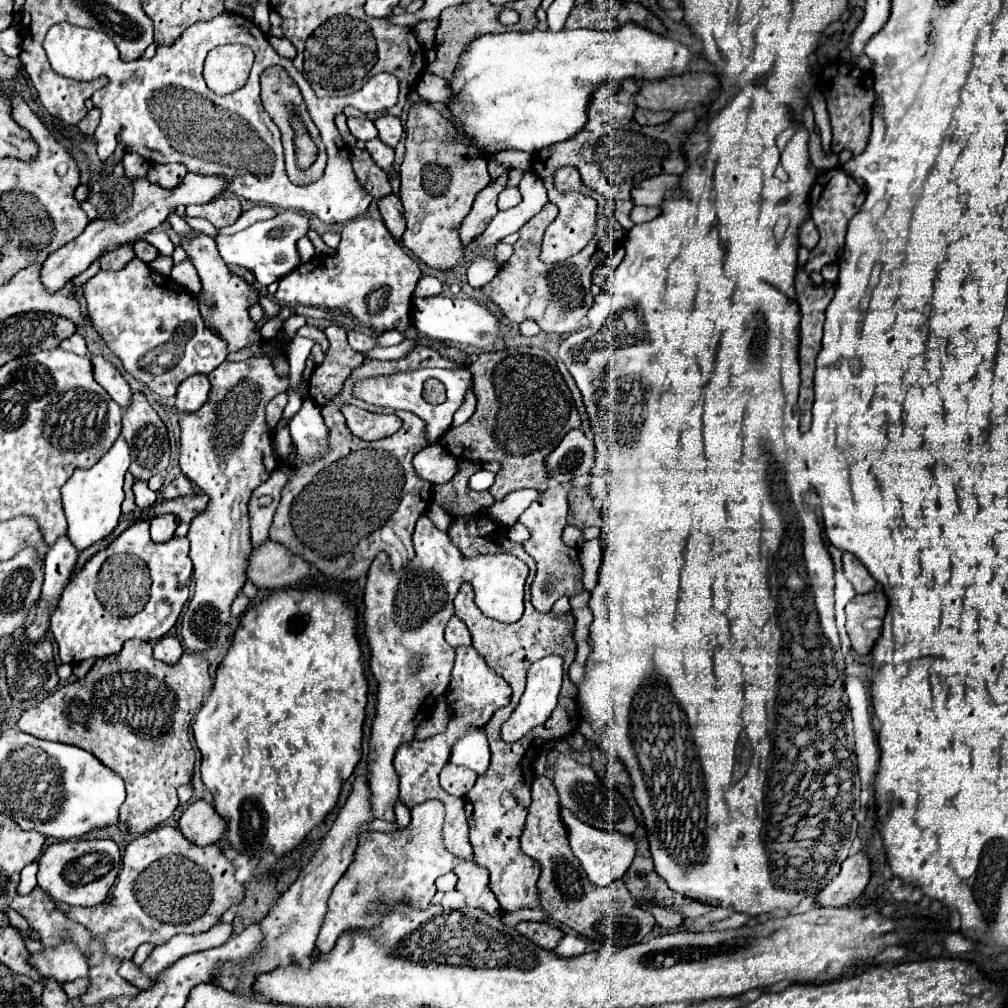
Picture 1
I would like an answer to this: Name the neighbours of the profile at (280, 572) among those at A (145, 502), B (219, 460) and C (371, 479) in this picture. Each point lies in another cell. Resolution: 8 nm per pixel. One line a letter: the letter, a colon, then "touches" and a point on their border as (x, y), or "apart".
A: apart
B: touches (247, 562)
C: touches (291, 551)

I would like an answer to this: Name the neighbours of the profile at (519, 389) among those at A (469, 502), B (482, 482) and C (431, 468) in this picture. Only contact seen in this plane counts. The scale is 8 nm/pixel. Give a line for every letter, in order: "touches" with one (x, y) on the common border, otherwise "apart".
A: touches (470, 461)
B: touches (492, 483)
C: touches (448, 451)

